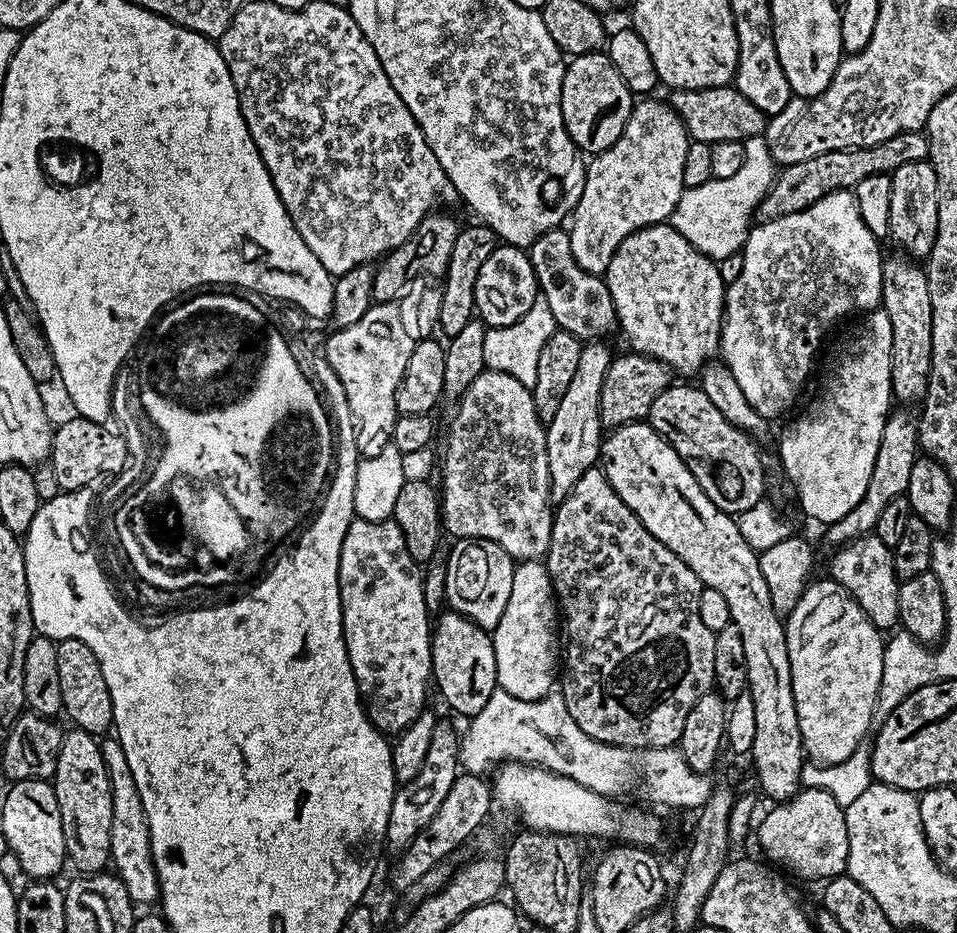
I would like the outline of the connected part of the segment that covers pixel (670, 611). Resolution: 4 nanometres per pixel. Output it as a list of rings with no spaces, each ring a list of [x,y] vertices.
[[[599,467],[586,470],[578,482],[574,482],[574,490],[566,494],[564,500],[555,505],[552,518],[552,533],[550,534],[550,546],[546,557],[548,573],[552,579],[552,589],[556,591],[556,603],[559,615],[562,617],[562,632],[566,637],[566,664],[568,660],[568,677],[563,677],[562,695],[566,702],[566,710],[570,710],[570,718],[578,722],[578,730],[582,734],[590,734],[598,742],[606,742],[623,748],[670,748],[679,745],[682,725],[686,722],[686,714],[690,714],[690,706],[702,698],[702,694],[713,691],[716,679],[714,678],[714,638],[715,632],[706,628],[699,613],[699,598],[702,591],[700,579],[618,498],[614,486],[604,477]]]

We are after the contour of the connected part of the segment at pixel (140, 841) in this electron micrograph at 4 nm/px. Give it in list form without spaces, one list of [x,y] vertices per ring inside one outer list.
[[[104,738],[100,740],[100,749],[102,762],[106,762],[106,774],[110,778],[114,810],[114,818],[110,818],[111,867],[119,876],[122,886],[126,886],[126,894],[130,894],[133,905],[155,905],[160,898],[160,879],[150,850],[150,830],[146,810],[142,810],[142,794],[138,794],[138,785],[134,783],[134,773],[130,771],[130,762],[126,759],[126,750],[122,750],[122,742],[115,738]]]

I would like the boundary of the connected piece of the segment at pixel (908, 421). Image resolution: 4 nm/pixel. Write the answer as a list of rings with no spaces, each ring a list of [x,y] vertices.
[[[893,411],[885,419],[882,438],[878,442],[878,458],[874,458],[874,470],[870,470],[870,483],[866,485],[866,494],[858,498],[858,506],[850,510],[850,514],[842,514],[838,522],[827,525],[824,540],[831,546],[843,546],[860,536],[875,533],[878,517],[887,504],[894,498],[905,495],[910,486],[910,473],[918,459],[918,420],[908,412]]]

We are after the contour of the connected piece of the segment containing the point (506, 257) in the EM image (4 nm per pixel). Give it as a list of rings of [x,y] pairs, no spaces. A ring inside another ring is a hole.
[[[501,243],[482,262],[482,270],[478,270],[478,282],[474,282],[474,302],[476,303],[476,316],[488,328],[501,328],[514,326],[530,306],[538,298],[538,285],[534,266],[527,251],[515,248],[513,244]]]

